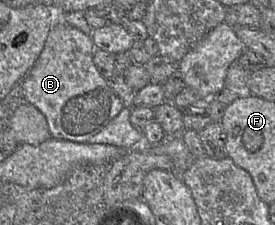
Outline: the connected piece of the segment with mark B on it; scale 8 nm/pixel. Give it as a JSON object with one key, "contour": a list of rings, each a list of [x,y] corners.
{"contour":[[[57,19],[51,28],[44,48],[33,67],[22,80],[24,100],[34,105],[45,116],[52,138],[88,143],[89,139],[115,118],[124,105],[97,70],[91,36]]]}

